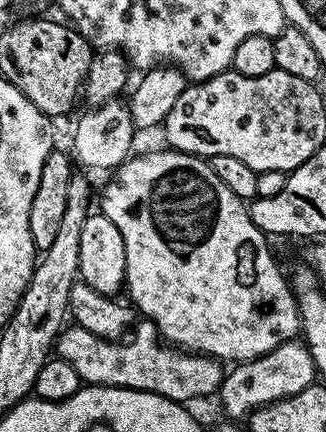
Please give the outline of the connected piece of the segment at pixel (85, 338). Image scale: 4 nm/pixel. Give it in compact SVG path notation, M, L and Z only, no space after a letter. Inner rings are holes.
M146 321L143 324L138 332L133 332L134 339L127 338L125 341L98 337L77 325L67 326L58 337L57 358L68 361L68 365L80 373L83 384L151 391L183 405L189 404L189 399L202 399L221 388L223 360L184 351L165 342L153 323Z

